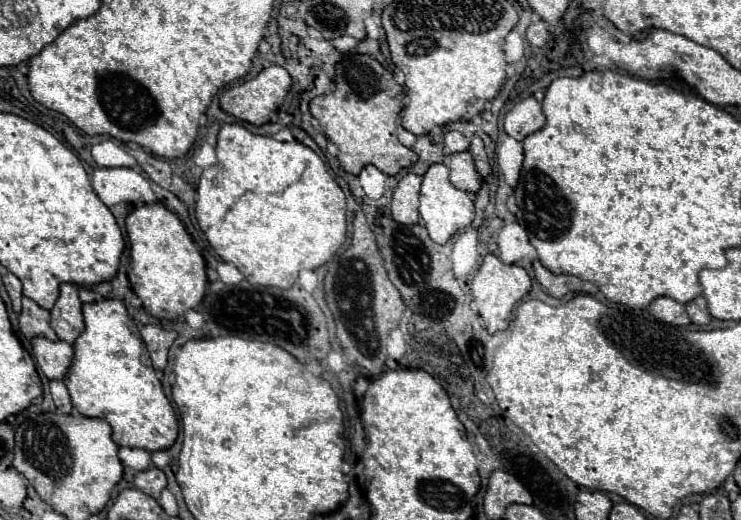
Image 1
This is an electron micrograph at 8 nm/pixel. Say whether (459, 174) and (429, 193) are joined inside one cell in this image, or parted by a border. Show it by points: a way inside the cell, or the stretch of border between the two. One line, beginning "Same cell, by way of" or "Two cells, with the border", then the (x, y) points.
Two cells, with the border (447, 164), (450, 169), (450, 182), (456, 188), (458, 188), (458, 190), (463, 190), (464, 192), (470, 193), (474, 196)

